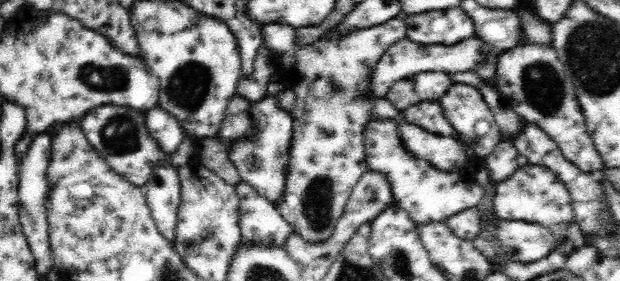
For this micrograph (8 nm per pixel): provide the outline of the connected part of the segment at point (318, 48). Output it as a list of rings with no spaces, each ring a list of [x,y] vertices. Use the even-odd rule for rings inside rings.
[[[398,17],[367,29],[353,31],[351,35],[341,39],[331,39],[331,41],[319,39],[307,47],[294,45],[294,29],[295,27],[289,24],[271,23],[263,26],[262,32],[263,44],[269,49],[275,61],[290,59],[289,82],[295,93],[294,108],[291,112],[295,125],[288,151],[284,188],[274,204],[281,218],[287,221],[294,233],[308,241],[323,243],[335,231],[353,187],[369,170],[363,142],[365,126],[372,120],[371,113],[377,101],[377,97],[373,98],[373,88],[371,88],[373,71],[385,51],[405,38],[406,27],[401,17]]]

